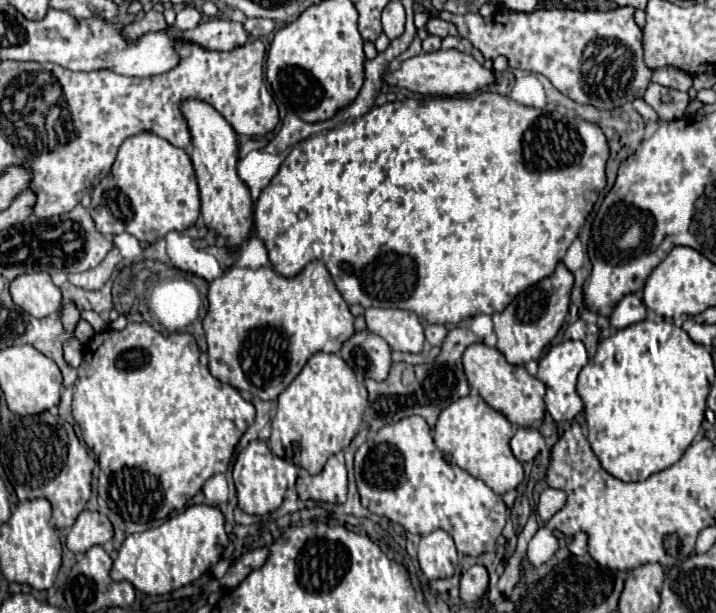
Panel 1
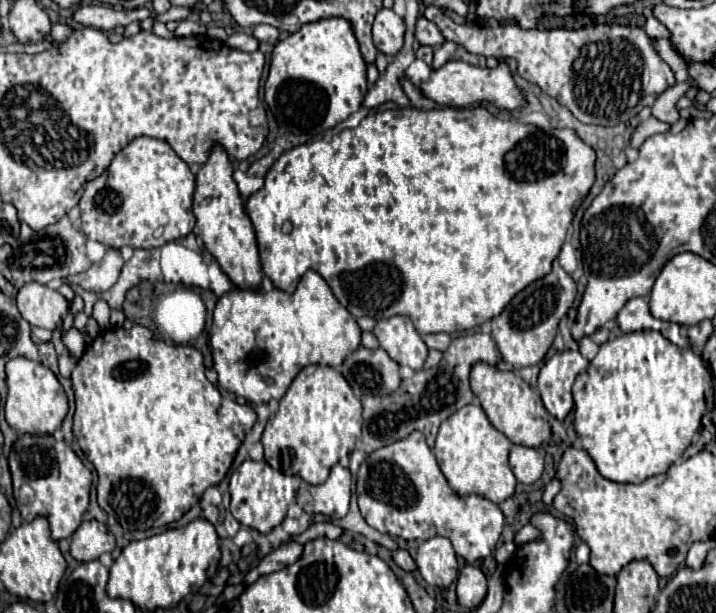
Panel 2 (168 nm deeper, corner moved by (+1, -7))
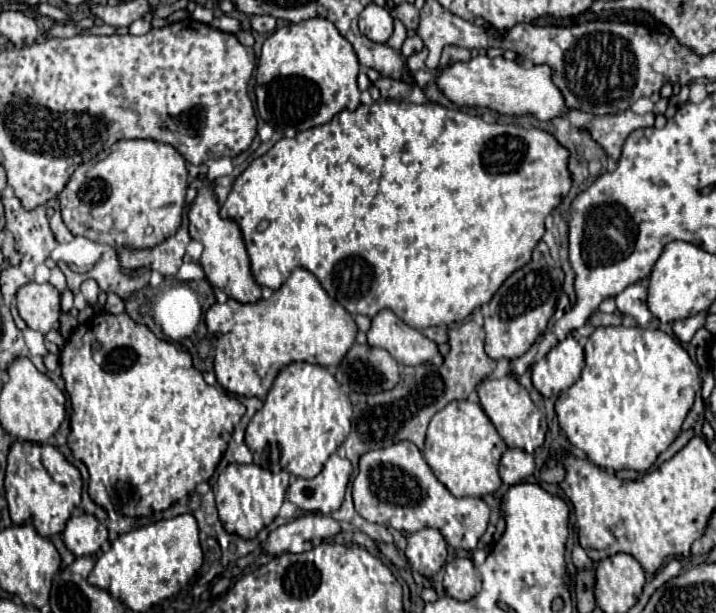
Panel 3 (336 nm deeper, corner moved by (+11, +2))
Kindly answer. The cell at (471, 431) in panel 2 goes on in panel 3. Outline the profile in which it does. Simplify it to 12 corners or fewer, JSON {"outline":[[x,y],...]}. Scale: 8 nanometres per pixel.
{"outline":[[479,403],[433,415],[423,457],[455,497],[501,487],[505,441]]}

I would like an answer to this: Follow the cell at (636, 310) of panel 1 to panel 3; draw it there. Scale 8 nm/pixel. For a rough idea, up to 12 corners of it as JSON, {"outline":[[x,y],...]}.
{"outline":[[647,283],[629,285],[617,295],[617,309],[637,325],[651,321]]}

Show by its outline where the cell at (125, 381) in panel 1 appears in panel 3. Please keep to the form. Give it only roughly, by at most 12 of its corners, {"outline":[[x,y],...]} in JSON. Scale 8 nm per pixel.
{"outline":[[127,313],[61,351],[107,513],[207,481],[245,406]]}

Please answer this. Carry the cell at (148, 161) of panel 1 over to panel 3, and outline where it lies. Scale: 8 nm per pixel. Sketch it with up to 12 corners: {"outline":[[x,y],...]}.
{"outline":[[123,139],[59,193],[73,235],[149,249],[181,227],[171,145]]}

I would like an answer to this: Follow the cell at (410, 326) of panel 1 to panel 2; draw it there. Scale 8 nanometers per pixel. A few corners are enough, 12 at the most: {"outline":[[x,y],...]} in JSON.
{"outline":[[407,316],[377,320],[373,334],[397,364],[423,368],[427,346]]}

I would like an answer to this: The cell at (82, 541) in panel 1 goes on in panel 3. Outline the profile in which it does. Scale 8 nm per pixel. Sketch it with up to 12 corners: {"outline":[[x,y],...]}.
{"outline":[[93,515],[71,517],[63,541],[75,557],[95,555],[107,527]]}

